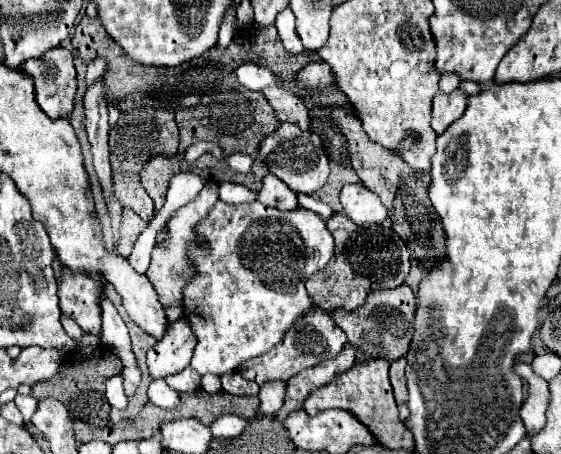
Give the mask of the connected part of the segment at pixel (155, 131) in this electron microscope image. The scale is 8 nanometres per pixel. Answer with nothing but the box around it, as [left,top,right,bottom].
[110,108,178,222]

